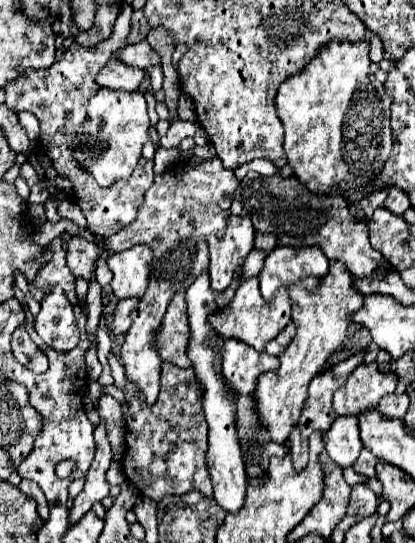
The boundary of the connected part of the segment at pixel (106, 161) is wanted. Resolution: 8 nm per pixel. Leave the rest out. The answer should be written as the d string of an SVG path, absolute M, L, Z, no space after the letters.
M99 89L87 105L87 123L79 133L79 141L73 141L73 161L81 163L101 187L113 185L117 179L131 177L137 161L141 159L141 147L147 139L149 117L145 95L139 91L111 91Z

